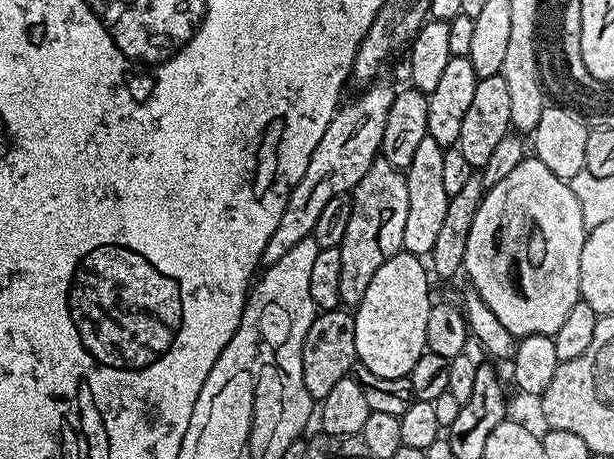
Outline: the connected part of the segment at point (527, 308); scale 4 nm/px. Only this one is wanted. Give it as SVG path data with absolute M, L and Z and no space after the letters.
M525 156L514 172L485 189L484 199L470 227L470 240L466 240L463 273L468 274L472 281L469 282L471 289L486 300L490 312L494 312L499 322L510 328L517 339L531 334L555 336L558 328L562 328L570 308L581 301L580 269L585 237L582 207L578 205L578 199L567 181L554 176L554 172L550 172L542 160Z

